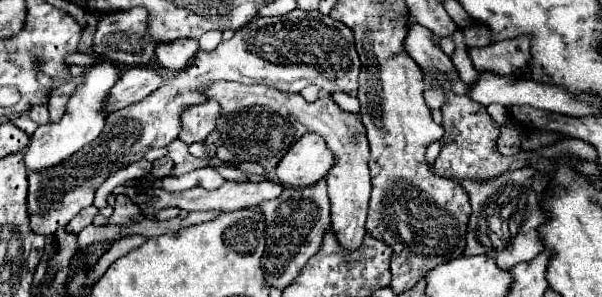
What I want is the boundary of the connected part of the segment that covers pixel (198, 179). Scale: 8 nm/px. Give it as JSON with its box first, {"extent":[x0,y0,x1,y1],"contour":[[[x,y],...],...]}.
{"extent":[162,166,225,192],"contour":[[[204,166],[194,172],[188,172],[184,176],[162,178],[162,188],[170,192],[183,191],[198,186],[205,189],[215,189],[224,182],[225,179],[212,166]]]}

